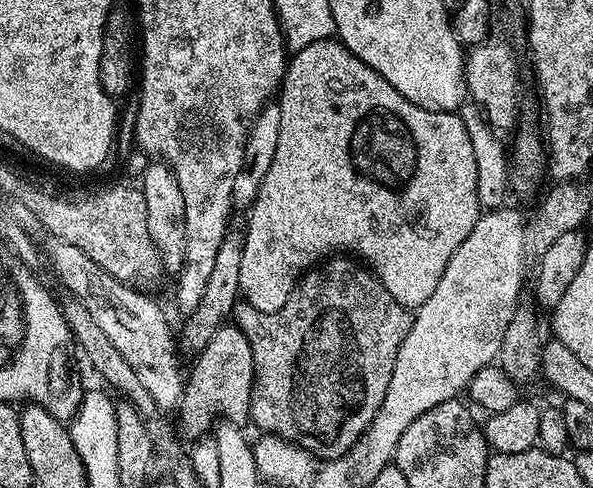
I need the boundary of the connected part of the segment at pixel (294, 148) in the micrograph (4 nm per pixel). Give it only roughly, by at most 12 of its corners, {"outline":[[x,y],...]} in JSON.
{"outline":[[289,56],[241,298],[349,253],[411,309],[480,214],[461,114]]}

